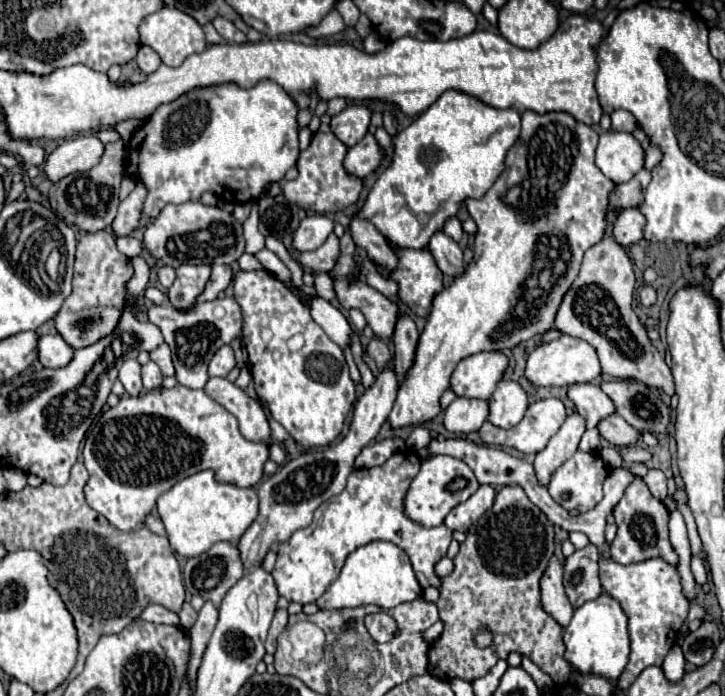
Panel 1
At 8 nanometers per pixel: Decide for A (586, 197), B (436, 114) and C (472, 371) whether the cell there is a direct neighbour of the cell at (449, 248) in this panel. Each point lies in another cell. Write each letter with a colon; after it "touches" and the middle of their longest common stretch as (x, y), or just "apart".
A: touches (461, 273)
B: touches (432, 236)
C: apart

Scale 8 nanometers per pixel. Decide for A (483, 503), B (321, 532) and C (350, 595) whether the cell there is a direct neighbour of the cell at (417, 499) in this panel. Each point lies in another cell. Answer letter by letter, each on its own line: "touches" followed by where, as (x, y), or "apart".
A: touches (459, 504)
B: touches (403, 504)
C: apart

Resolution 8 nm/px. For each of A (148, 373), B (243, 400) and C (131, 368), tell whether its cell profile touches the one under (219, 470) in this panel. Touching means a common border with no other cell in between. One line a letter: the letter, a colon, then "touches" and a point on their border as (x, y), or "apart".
A: touches (152, 389)
B: touches (235, 418)
C: touches (134, 396)

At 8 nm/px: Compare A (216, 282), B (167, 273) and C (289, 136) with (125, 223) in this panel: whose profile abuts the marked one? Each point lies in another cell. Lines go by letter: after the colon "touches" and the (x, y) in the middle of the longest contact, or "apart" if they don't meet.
A: apart
B: apart
C: touches (145, 195)

